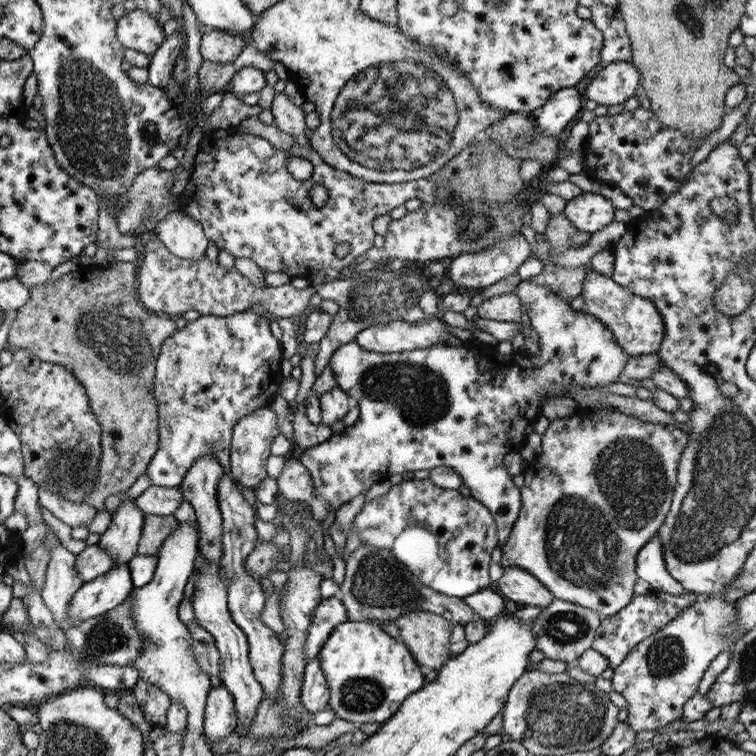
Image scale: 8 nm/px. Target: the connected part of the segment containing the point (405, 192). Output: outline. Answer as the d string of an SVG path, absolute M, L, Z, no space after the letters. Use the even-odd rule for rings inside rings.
M237 126L224 129L205 130L200 140L193 169L189 176L189 189L184 189L178 198L177 212L185 212L202 229L204 236L219 251L229 253L233 259L248 258L262 273L279 272L288 278L310 279L321 269L333 268L342 272L345 267L372 247L372 221L377 216L387 215L393 208L406 200L430 200L434 183L418 179L403 183L367 183L337 170L322 161L313 150L294 143L287 150L277 150L273 144L251 132L239 132ZM300 156L312 164L308 180L295 180L287 171L287 160ZM313 185L323 185L327 189L327 201L316 208L310 200L309 191ZM347 244L349 252L340 260L335 258L335 246Z

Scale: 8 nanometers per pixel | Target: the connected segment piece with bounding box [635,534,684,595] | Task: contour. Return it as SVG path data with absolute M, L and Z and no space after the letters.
M657 534L644 543L635 555L635 574L637 579L645 580L651 590L672 595L684 592L682 586L665 570L661 542Z

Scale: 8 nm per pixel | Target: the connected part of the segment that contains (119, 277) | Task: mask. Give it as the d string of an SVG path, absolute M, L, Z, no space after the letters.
M118 262L112 267L99 268L99 267L81 267L76 272L70 272L67 277L59 278L52 281L52 283L43 282L37 286L31 286L28 289L29 298L27 302L17 309L15 319L9 328L8 337L6 338L6 347L9 349L23 349L35 355L39 360L46 363L58 364L65 369L69 369L73 373L73 377L79 381L79 384L85 389L89 408L95 417L100 428L100 452L101 456L98 463L97 479L93 483L91 494L87 495L86 504L99 511L105 510L104 500L107 496L117 495L118 493L125 492L139 475L146 473L147 466L151 457L157 450L157 401L151 391L153 390L153 378L155 378L155 359L159 354L161 343L165 341L171 334L176 332L174 317L154 314L149 309L143 308L139 299L137 298L137 277L136 269L138 265L134 262Z

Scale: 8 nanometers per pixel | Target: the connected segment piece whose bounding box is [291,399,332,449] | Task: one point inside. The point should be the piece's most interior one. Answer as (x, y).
(305, 434)

